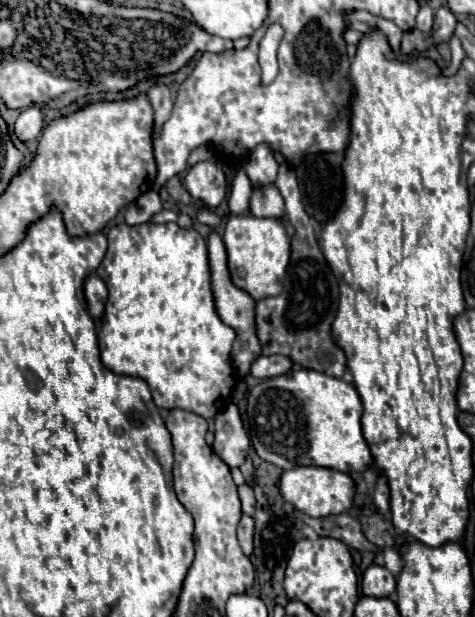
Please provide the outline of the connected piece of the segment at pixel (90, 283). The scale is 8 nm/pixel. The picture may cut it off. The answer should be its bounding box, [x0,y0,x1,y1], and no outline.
[84,274,108,320]

